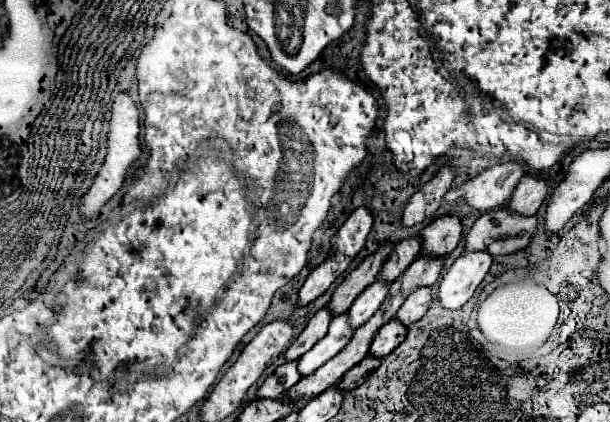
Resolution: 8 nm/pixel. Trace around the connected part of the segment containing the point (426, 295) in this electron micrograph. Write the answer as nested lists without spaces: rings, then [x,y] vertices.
[[[430,286],[418,288],[418,290],[414,290],[414,294],[410,294],[410,296],[406,298],[406,302],[404,302],[402,308],[398,310],[396,318],[398,318],[402,324],[408,326],[408,324],[420,320],[420,318],[428,312],[430,304],[432,304],[432,288],[430,288]]]

